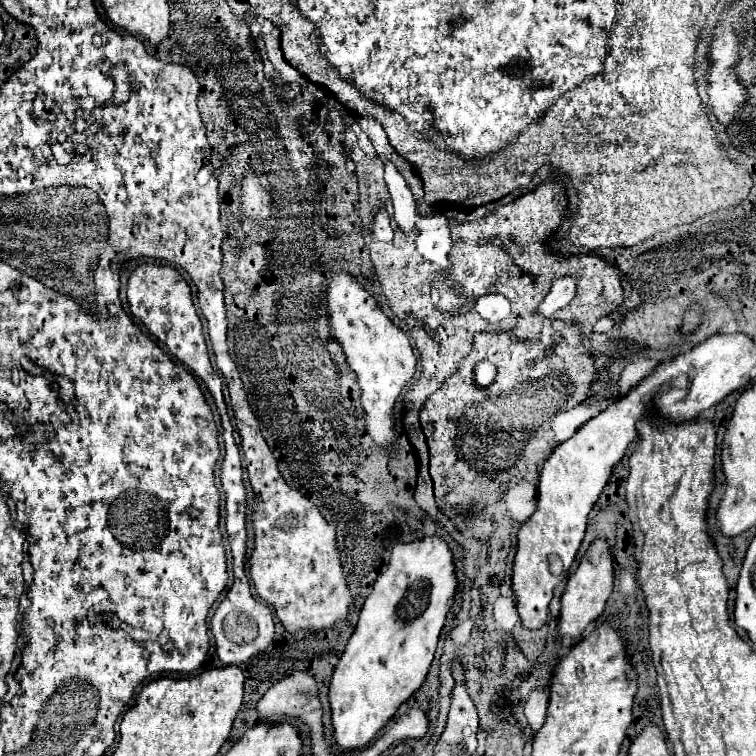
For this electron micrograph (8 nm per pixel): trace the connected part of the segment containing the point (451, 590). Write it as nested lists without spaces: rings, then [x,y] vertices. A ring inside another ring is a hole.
[[[429,536],[423,540],[413,540],[409,544],[399,542],[393,546],[393,554],[387,564],[387,570],[379,574],[379,578],[375,580],[373,592],[367,596],[361,608],[359,622],[331,678],[331,686],[329,686],[329,702],[333,710],[331,720],[335,728],[335,740],[341,748],[351,750],[351,748],[367,746],[371,738],[399,710],[399,706],[405,700],[409,700],[415,690],[419,690],[433,662],[447,612],[453,606],[457,584],[459,582],[455,574],[453,552],[443,538]]]

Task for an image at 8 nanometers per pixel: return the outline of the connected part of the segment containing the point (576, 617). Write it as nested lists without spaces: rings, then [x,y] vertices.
[[[595,538],[593,544],[587,548],[583,558],[579,560],[579,566],[575,568],[573,576],[567,580],[565,592],[561,596],[561,614],[559,614],[559,626],[557,626],[557,638],[565,638],[567,634],[573,640],[579,640],[583,630],[595,622],[613,590],[613,554],[611,546],[607,544],[605,538]]]

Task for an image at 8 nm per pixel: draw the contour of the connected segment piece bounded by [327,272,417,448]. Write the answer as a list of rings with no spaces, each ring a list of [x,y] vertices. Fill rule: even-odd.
[[[347,272],[333,274],[327,286],[327,312],[329,312],[329,338],[339,340],[347,354],[349,368],[357,374],[361,386],[361,400],[365,408],[365,430],[381,448],[391,448],[395,440],[393,430],[393,404],[401,388],[415,376],[417,358],[407,340],[407,334],[395,326],[381,312],[379,302]]]

